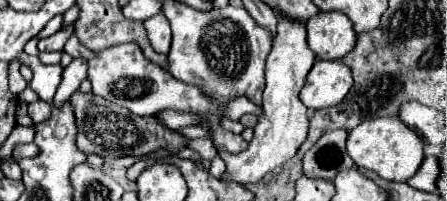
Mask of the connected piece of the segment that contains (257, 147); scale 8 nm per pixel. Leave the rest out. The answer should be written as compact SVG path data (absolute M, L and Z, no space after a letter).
M278 16L278 34L272 42L272 50L266 62L266 88L262 100L262 114L254 130L254 140L238 156L220 152L220 158L226 162L226 172L220 176L220 180L236 184L260 182L264 174L268 174L272 168L287 162L296 154L296 150L304 142L304 136L298 130L308 130L308 110L300 102L298 94L314 60L316 56L306 42L306 26L302 22L292 22L284 16Z

